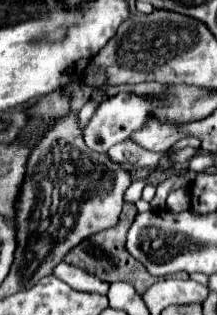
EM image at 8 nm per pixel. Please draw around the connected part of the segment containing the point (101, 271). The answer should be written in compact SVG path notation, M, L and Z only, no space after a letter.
M125 204L125 206L123 206L123 212L121 212L121 216L119 216L119 222L117 222L113 228L103 230L103 232L99 232L99 234L93 234L91 238L83 240L79 246L75 246L75 248L71 250L71 264L73 264L73 266L79 266L79 268L83 268L83 270L87 270L89 274L95 274L99 280L109 282L109 284L111 284L111 282L119 282L119 280L121 280L121 282L129 282L129 284L133 284L133 288L137 290L137 294L143 296L145 290L147 290L151 284L155 284L159 278L147 274L145 266L143 266L141 262L137 262L135 258L131 258L131 254L127 254L127 248L125 248L125 234L127 234L127 230L129 230L129 226L131 226L131 222L133 222L133 218L135 218L135 214L137 214L137 208L135 208L133 204Z

